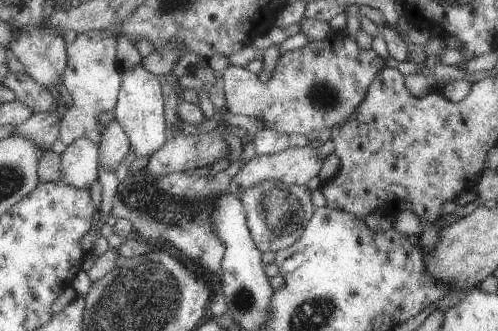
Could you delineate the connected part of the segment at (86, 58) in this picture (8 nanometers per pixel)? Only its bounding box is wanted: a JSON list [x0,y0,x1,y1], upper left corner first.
[59,29,121,146]

